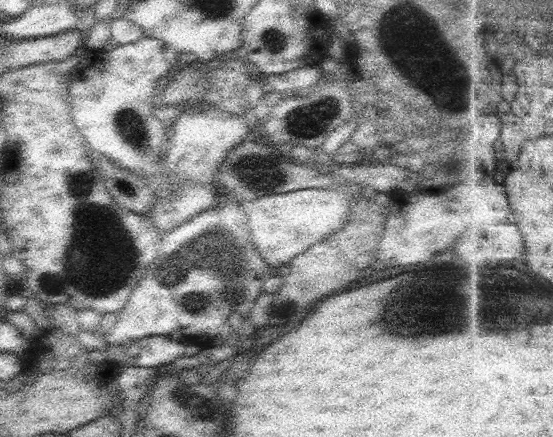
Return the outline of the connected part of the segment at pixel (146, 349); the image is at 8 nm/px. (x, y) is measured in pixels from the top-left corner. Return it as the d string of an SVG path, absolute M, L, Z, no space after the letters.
M152 335L137 339L126 346L127 366L169 367L183 357L186 345L167 338L166 335Z

